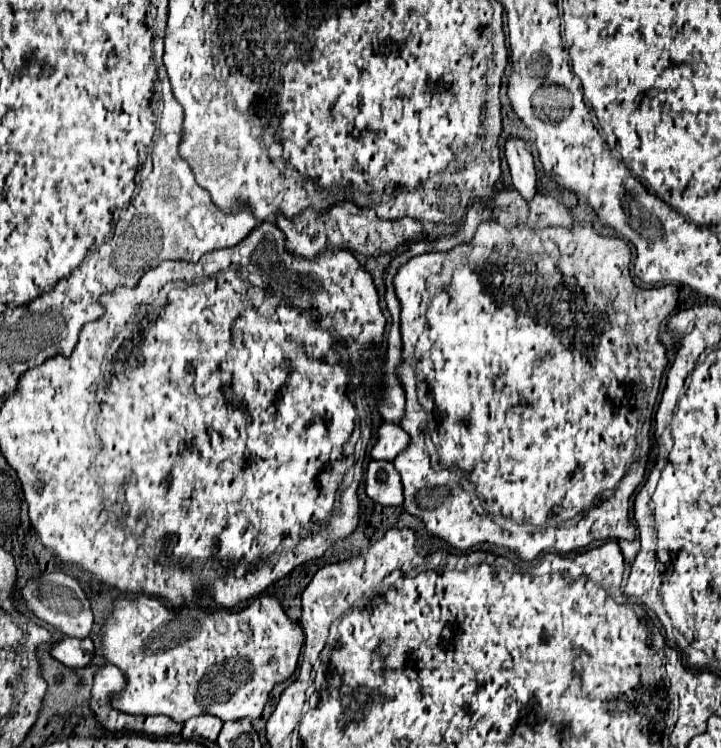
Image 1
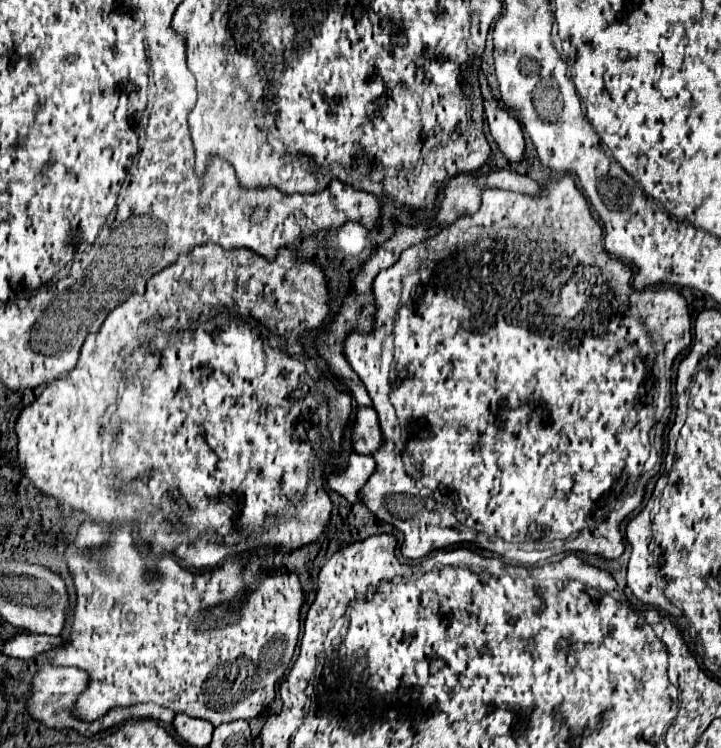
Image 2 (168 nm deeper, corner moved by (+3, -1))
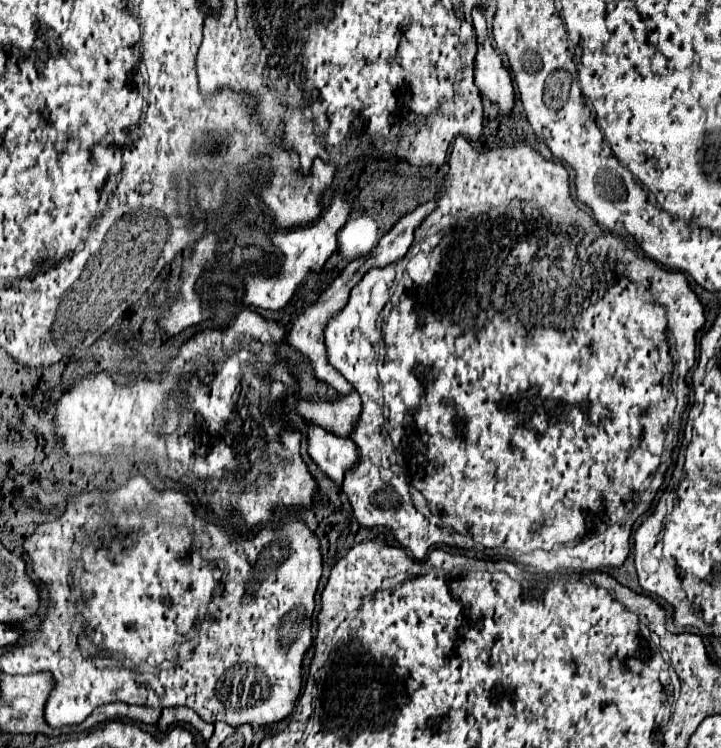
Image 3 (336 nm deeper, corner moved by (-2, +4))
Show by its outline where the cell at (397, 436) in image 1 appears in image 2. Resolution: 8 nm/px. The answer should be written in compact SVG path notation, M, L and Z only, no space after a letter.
M358 408L352 440L354 440L354 450L358 454L372 456L380 448L380 442L384 438L382 438L380 422L376 418L376 410L372 410L372 408Z

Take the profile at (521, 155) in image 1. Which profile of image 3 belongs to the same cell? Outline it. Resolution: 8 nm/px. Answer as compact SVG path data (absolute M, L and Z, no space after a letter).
M481 7L473 9L473 29L477 35L477 55L475 55L475 85L481 95L485 95L491 103L495 103L503 113L513 109L513 83L509 69L503 65L501 55L493 49L485 15Z

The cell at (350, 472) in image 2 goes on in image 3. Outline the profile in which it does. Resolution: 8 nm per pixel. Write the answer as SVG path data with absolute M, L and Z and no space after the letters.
M307 421L307 453L337 485L343 483L343 475L357 463L357 447L347 437L337 437L321 425Z

